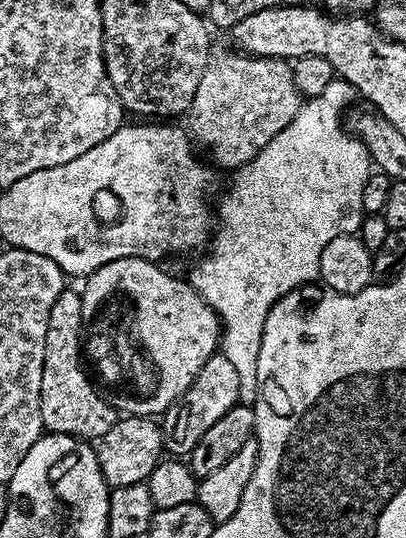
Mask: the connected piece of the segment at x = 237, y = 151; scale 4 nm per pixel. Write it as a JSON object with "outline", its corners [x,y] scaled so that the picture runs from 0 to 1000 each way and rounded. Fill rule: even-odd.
{"outline":[[[534,93],[517,100],[490,165],[480,165],[480,188],[451,216],[468,260],[525,294],[527,312],[591,314],[616,303],[717,229],[746,190],[722,164],[722,126],[704,112],[571,100]]]}

